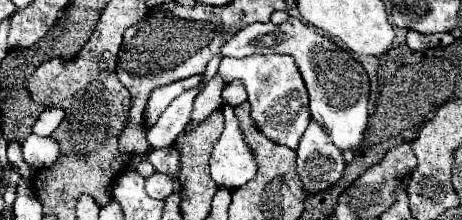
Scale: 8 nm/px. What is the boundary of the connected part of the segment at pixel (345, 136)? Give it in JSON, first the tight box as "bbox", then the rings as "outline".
{"bbox":[200,17,369,151],"outline":[[[289,17],[283,25],[273,23],[253,23],[241,29],[231,41],[225,43],[221,53],[213,57],[206,67],[200,92],[207,85],[207,81],[213,79],[216,74],[219,59],[229,57],[251,57],[251,55],[269,55],[269,53],[289,53],[297,59],[297,65],[301,67],[301,75],[305,79],[307,91],[309,91],[309,107],[313,119],[325,129],[325,133],[331,137],[333,145],[341,151],[357,151],[363,145],[365,129],[367,129],[367,101],[369,101],[369,77],[361,63],[357,63],[345,49],[337,47],[329,37],[325,37],[321,31],[315,31],[307,27],[303,21]]]}

